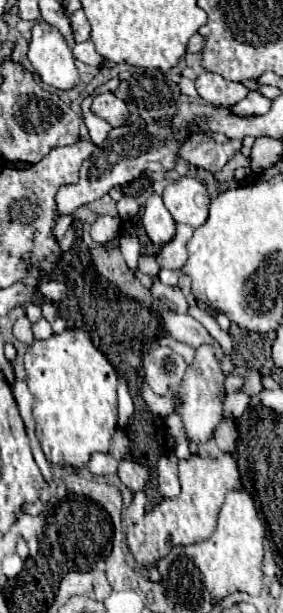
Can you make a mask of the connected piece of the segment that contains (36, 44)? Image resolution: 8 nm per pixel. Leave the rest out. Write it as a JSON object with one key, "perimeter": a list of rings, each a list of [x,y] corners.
{"perimeter":[[[44,21],[32,27],[28,59],[40,79],[56,89],[72,89],[78,83],[72,49],[60,31]]]}

